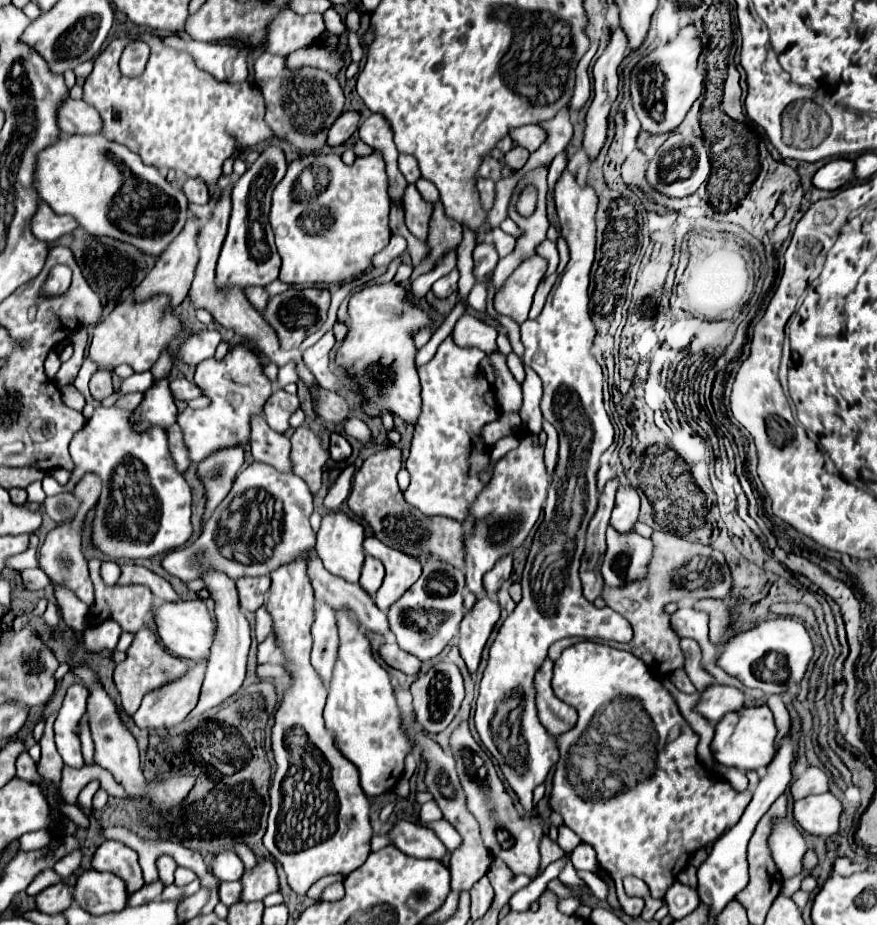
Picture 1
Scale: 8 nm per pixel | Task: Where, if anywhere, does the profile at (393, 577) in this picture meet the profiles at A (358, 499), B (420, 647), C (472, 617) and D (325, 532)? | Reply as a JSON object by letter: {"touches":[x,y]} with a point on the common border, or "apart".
{"A":{"touches":[397,548]},"B":{"touches":[409,588]},"C":"apart","D":{"touches":[363,546]}}

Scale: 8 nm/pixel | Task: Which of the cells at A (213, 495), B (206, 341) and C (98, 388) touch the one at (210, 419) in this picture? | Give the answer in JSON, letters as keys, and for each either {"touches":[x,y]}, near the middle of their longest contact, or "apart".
{"A":{"touches":[222,448]},"B":{"touches":[203,360]},"C":"apart"}

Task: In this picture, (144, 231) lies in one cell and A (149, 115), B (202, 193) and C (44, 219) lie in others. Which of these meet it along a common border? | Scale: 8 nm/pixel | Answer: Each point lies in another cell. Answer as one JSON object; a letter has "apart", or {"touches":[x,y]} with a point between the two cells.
{"A":{"touches":[131,151]},"B":{"touches":[184,193]},"C":{"touches":[58,213]}}

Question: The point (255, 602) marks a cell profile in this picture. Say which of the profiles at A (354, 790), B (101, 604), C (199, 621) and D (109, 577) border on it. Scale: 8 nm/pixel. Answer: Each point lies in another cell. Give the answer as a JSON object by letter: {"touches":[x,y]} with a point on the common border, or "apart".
{"A":{"touches":[267,590]},"B":"apart","C":"apart","D":"apart"}

